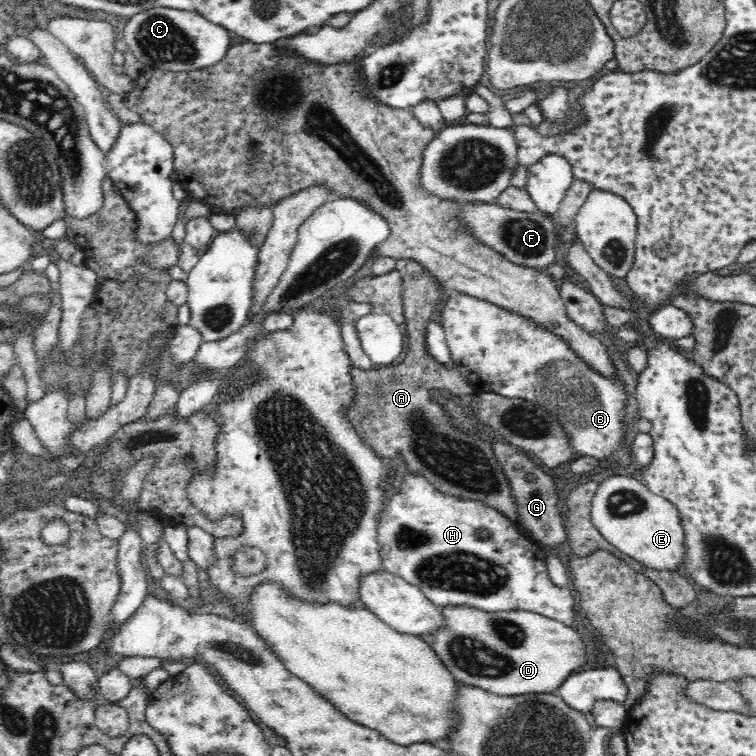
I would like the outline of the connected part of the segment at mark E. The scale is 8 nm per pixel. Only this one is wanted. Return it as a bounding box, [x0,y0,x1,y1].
[590,475,684,570]

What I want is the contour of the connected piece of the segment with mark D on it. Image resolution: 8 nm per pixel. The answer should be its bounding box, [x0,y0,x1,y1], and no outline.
[430,604,586,696]

